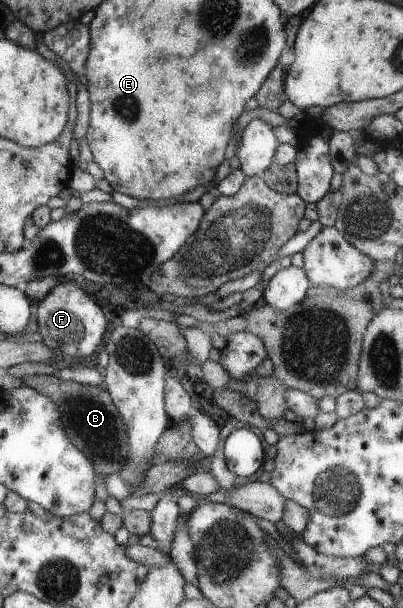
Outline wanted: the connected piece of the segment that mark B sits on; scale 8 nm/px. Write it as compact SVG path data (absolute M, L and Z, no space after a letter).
M52 375L24 376L23 380L26 387L32 387L36 392L52 398L68 440L72 441L74 448L82 450L90 458L101 477L119 473L124 468L130 448L127 429L111 393L104 386L65 381Z

